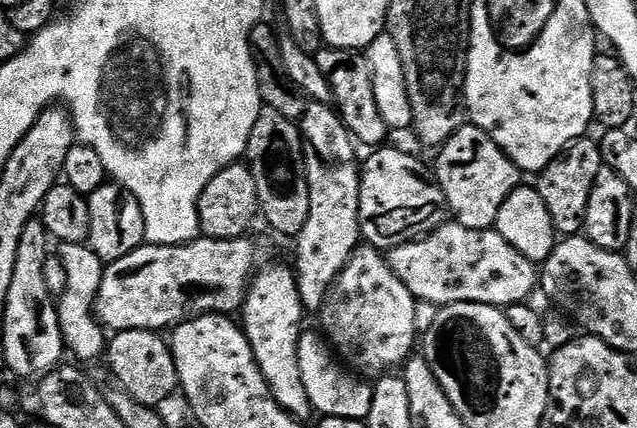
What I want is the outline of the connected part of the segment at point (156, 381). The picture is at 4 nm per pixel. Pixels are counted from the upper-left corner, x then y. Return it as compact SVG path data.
M128 329L123 333L114 333L108 343L109 357L110 369L118 380L115 382L140 403L162 407L173 393L179 392L174 354L171 353L165 336L148 329Z

